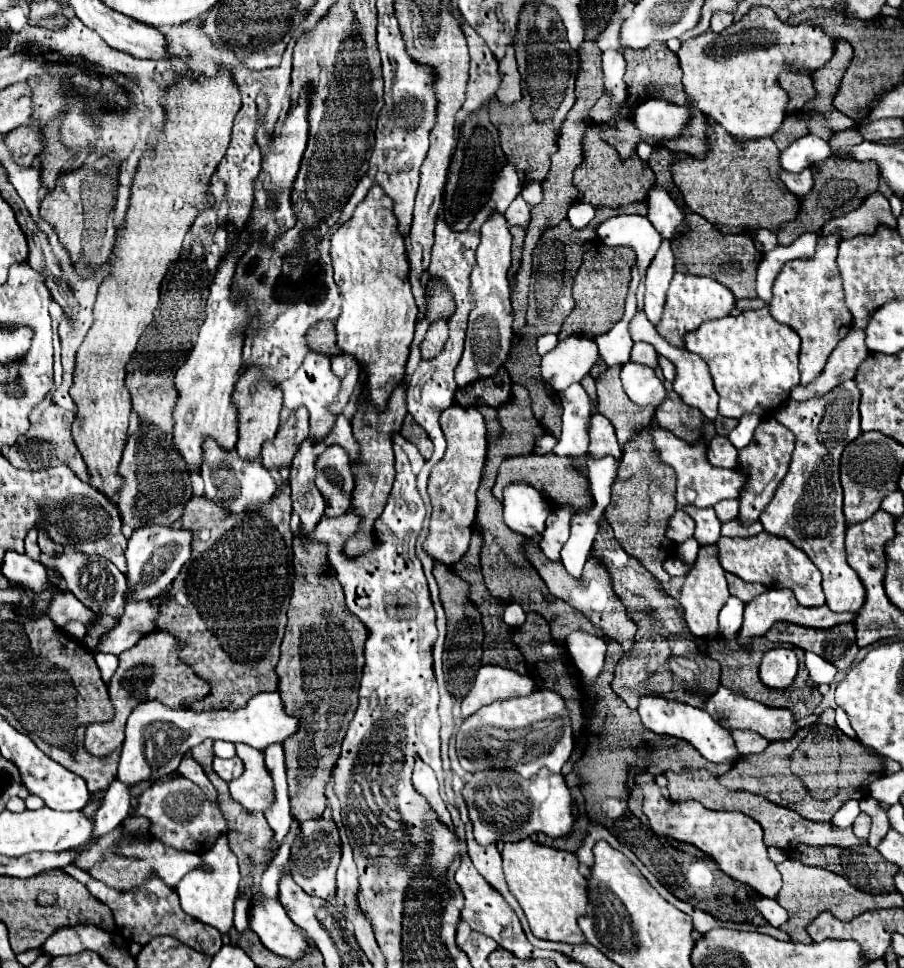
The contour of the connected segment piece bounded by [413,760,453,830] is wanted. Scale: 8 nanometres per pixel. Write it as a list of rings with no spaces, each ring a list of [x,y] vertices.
[[[421,760],[415,762],[415,770],[413,770],[413,784],[415,788],[429,800],[429,804],[433,806],[433,810],[439,814],[439,818],[449,824],[449,828],[453,830],[451,826],[451,816],[445,808],[445,802],[441,800],[439,796],[439,784],[437,784],[437,778],[435,778],[435,772]]]

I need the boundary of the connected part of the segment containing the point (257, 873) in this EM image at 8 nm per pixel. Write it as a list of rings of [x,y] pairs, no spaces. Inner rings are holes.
[[[205,740],[201,742],[199,746],[195,746],[191,750],[191,756],[203,766],[203,772],[205,776],[211,780],[211,784],[215,786],[217,790],[217,800],[219,800],[219,808],[223,810],[223,816],[227,818],[229,822],[229,846],[231,850],[235,852],[235,856],[239,858],[239,868],[241,868],[241,884],[239,884],[239,898],[247,898],[249,900],[249,908],[253,906],[253,902],[257,900],[263,900],[263,894],[259,890],[259,882],[261,882],[261,876],[263,872],[267,870],[267,850],[269,850],[269,842],[273,838],[273,830],[271,826],[267,824],[265,816],[263,814],[249,814],[247,810],[243,810],[243,806],[239,806],[239,802],[235,802],[231,798],[231,794],[227,794],[227,784],[223,780],[219,780],[217,774],[213,774],[211,770],[211,760],[213,760],[213,740]],[[247,876],[253,876],[253,884],[247,886],[245,884],[245,878]]]

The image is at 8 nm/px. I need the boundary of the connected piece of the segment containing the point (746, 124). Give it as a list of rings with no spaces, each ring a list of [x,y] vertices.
[[[755,6],[741,22],[719,34],[707,32],[681,44],[677,58],[683,70],[683,86],[691,104],[703,114],[711,114],[737,140],[759,140],[771,136],[785,120],[787,93],[777,84],[777,74],[787,62],[821,68],[835,50],[835,38],[811,22],[785,24],[771,8]]]

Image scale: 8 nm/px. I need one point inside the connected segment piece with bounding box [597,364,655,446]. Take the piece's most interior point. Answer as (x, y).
(628, 418)

